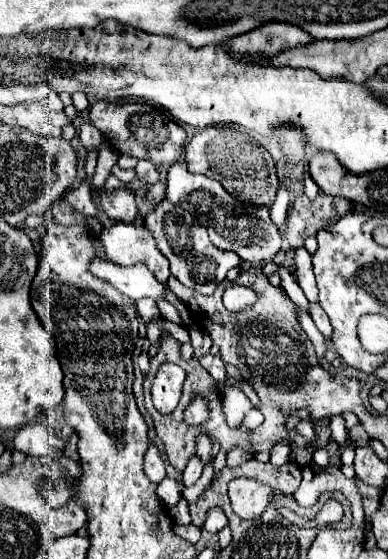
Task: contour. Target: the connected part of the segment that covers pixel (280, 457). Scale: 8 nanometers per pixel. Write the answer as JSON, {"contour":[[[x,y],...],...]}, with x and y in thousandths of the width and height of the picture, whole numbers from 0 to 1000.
{"contour":[[[711,791],[696,805],[696,830],[716,837],[747,823],[747,812],[753,812],[753,801],[742,791]]]}

